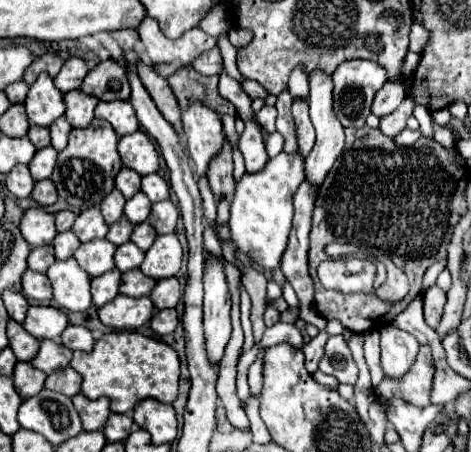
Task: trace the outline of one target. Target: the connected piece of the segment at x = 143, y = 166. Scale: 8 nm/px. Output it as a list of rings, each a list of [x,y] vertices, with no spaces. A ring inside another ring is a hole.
[[[141,129],[119,139],[119,155],[123,165],[139,175],[151,175],[159,169],[159,153]]]

